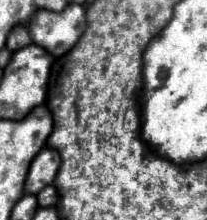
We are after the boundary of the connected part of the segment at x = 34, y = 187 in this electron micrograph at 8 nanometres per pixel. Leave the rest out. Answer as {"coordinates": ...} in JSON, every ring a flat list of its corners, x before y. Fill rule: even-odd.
{"coordinates":[[49,147,41,149,37,157,31,161,27,179,25,179,25,195,37,195,43,187,51,185,55,179,55,171,59,171,59,153]]}

